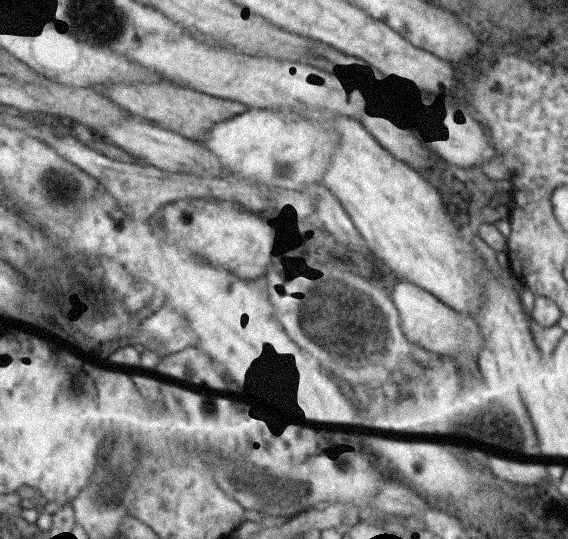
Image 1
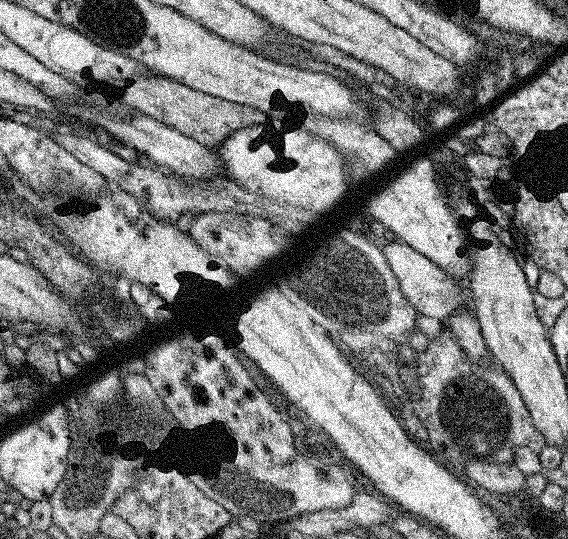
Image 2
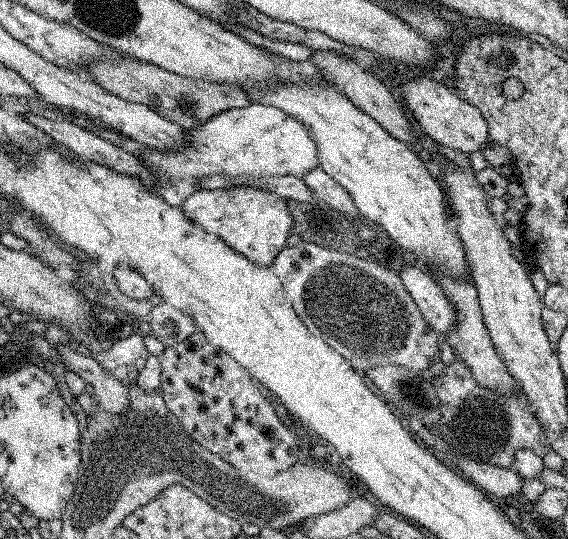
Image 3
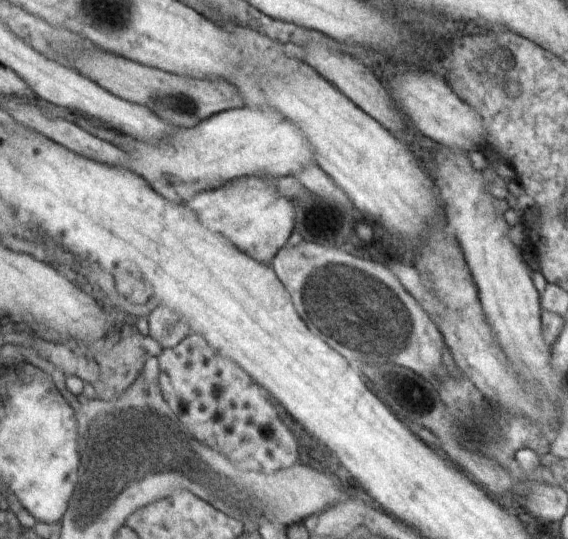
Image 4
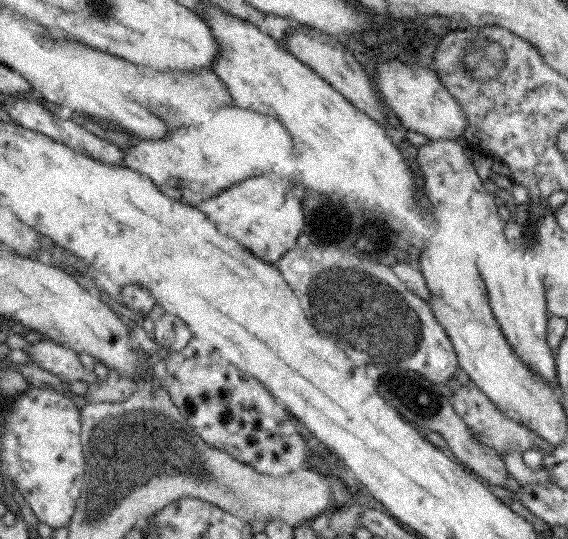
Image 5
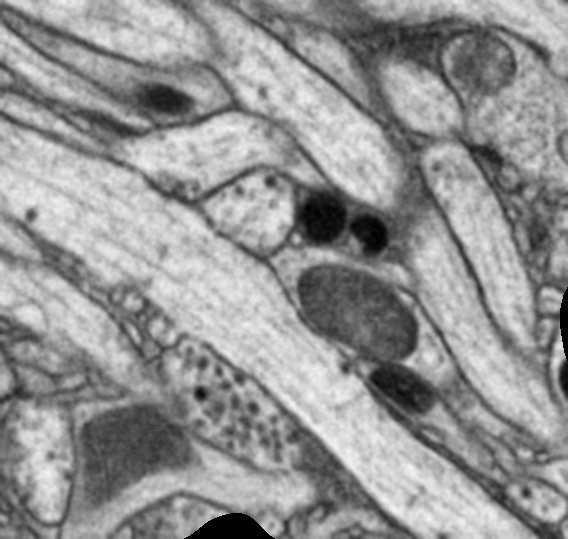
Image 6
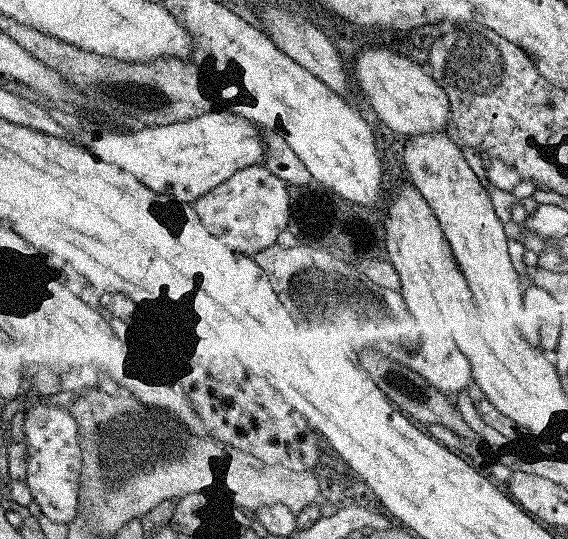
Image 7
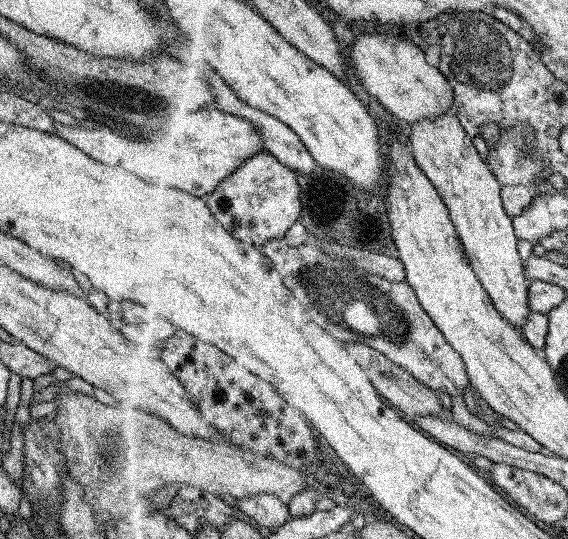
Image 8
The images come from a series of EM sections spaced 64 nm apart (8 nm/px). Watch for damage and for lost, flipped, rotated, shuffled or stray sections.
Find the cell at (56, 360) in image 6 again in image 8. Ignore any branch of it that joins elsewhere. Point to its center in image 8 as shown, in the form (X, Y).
(20, 360)

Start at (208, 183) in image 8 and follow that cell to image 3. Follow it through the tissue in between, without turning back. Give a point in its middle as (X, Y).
(260, 141)

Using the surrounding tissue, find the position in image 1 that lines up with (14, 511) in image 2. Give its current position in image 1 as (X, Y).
(37, 515)

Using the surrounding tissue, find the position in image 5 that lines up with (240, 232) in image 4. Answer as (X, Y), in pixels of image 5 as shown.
(247, 235)

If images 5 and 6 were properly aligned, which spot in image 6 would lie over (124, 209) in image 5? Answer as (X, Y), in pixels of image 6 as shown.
(117, 206)

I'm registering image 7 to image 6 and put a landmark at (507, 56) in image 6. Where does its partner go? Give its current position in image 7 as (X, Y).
(498, 57)

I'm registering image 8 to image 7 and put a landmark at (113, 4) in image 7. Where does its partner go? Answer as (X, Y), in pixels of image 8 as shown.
(122, 9)

